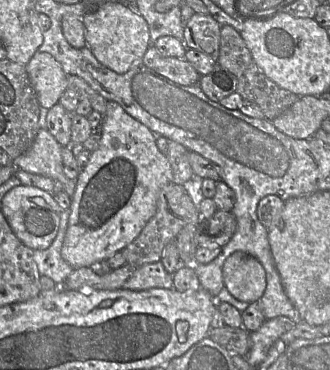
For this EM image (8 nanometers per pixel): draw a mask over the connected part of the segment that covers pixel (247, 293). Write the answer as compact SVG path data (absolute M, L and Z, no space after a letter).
M236 251L224 262L222 276L225 288L237 299L257 302L266 289L266 271L252 255Z

